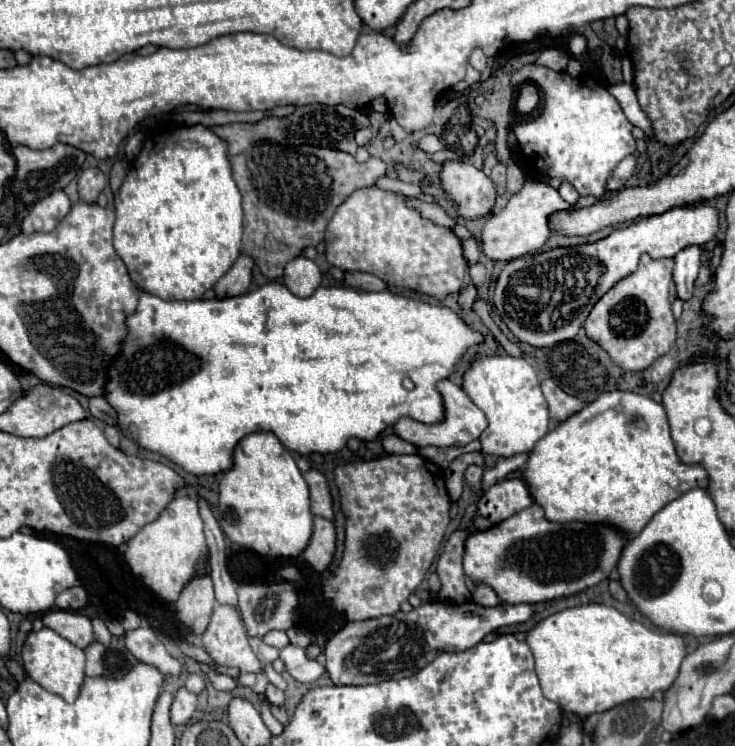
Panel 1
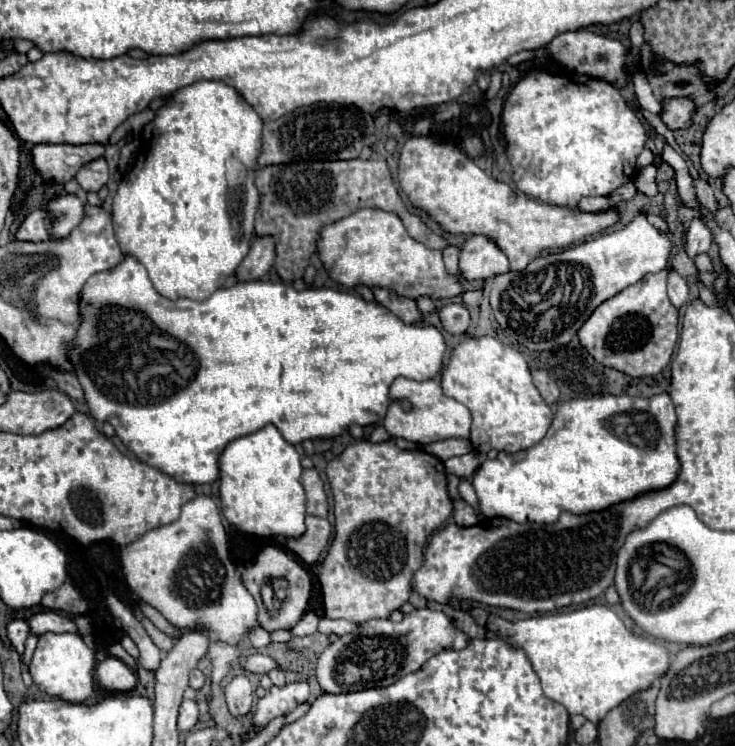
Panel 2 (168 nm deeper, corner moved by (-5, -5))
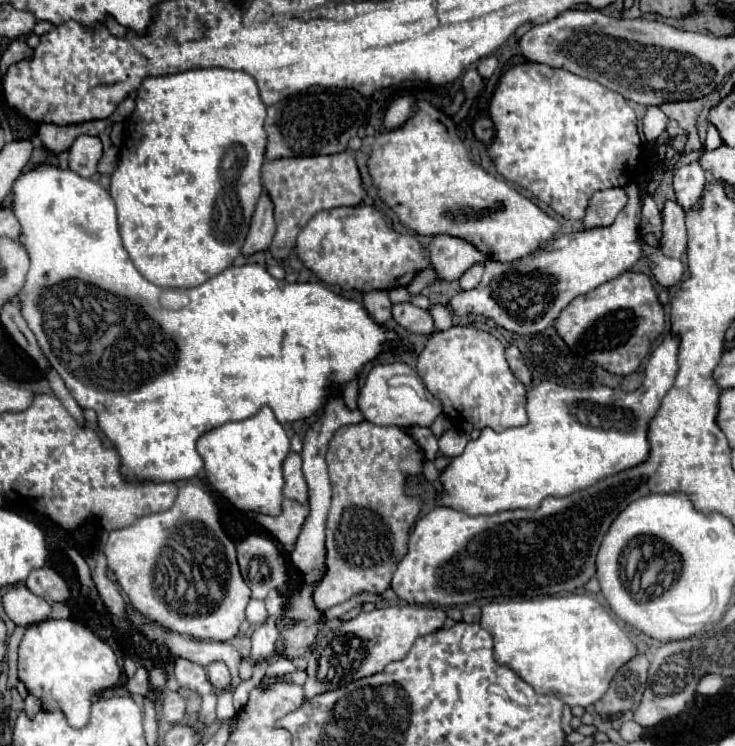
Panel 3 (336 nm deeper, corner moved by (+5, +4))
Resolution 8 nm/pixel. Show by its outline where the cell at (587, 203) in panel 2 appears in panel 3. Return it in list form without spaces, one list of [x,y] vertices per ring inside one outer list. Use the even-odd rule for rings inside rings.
[[[622,187],[604,189],[592,195],[590,205],[586,209],[584,227],[582,229],[594,229],[594,227],[608,227],[614,223],[616,215],[626,207],[628,195]]]

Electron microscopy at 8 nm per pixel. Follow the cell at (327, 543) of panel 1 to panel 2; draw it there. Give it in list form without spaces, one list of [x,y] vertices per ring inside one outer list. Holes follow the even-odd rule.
[[[306,516],[306,534],[298,540],[288,540],[288,548],[298,554],[306,564],[314,564],[326,548],[332,534],[328,520],[318,516]]]

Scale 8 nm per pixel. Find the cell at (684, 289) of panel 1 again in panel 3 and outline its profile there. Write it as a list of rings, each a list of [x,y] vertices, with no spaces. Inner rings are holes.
[[[698,163],[682,165],[674,171],[676,201],[682,205],[684,211],[692,209],[692,205],[700,201],[704,185],[706,185],[706,173],[704,169],[700,169]]]

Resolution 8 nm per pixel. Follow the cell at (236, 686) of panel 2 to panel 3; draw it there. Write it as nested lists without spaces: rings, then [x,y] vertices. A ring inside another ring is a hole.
[[[214,661],[214,663],[208,665],[206,671],[208,671],[208,677],[210,677],[210,681],[212,681],[214,687],[224,689],[224,687],[230,683],[230,671],[228,671],[226,663],[222,663],[222,661]]]

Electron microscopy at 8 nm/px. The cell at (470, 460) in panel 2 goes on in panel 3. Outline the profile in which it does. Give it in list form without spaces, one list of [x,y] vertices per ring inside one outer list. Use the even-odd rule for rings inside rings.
[[[456,429],[444,431],[444,435],[438,439],[440,443],[440,453],[446,457],[456,457],[464,451],[464,445],[470,441],[468,433],[460,433]]]

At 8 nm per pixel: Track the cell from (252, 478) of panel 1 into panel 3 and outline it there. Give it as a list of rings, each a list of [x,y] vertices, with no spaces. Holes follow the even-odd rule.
[[[268,405],[244,421],[226,423],[206,431],[196,449],[204,459],[208,483],[240,511],[258,511],[264,515],[280,513],[282,505],[282,463],[290,453],[290,439]]]

